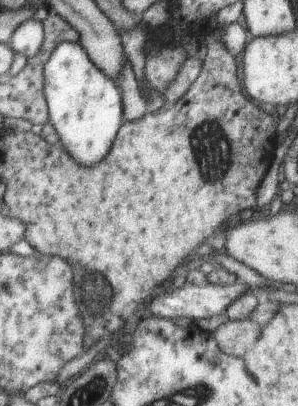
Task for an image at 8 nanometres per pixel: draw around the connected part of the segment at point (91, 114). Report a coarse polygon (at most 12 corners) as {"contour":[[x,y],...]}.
{"contour":[[79,43],[45,64],[49,123],[82,168],[126,121],[121,91]]}

